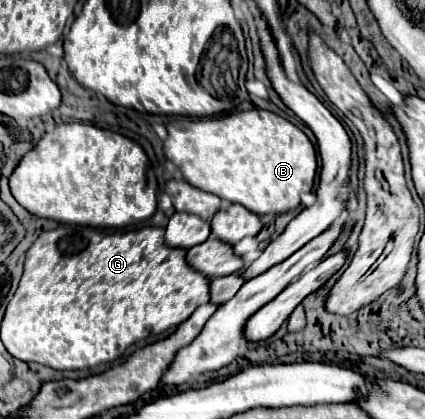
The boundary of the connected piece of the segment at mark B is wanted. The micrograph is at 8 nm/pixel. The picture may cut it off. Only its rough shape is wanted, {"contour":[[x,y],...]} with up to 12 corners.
{"contour":[[264,109],[166,125],[186,183],[256,215],[300,205],[316,151]]}

